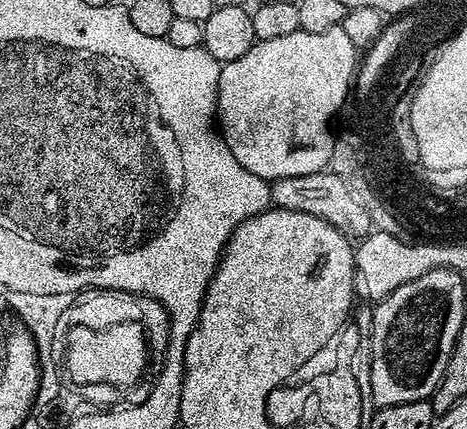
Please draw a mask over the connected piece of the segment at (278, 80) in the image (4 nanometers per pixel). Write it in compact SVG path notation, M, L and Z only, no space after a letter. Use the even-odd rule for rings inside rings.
M342 26L334 27L321 33L309 33L308 31L298 31L289 33L289 37L276 37L274 41L256 41L245 53L245 57L237 57L237 61L229 61L222 64L219 69L219 98L217 100L217 123L221 128L224 141L229 145L233 157L249 169L249 173L257 173L257 177L274 181L281 177L301 177L309 173L317 173L324 170L331 162L331 154L337 148L337 135L331 132L331 118L335 115L335 110L343 103L343 98L348 98L353 87L353 80L357 75L357 52L353 41L349 41L349 36L343 32Z

